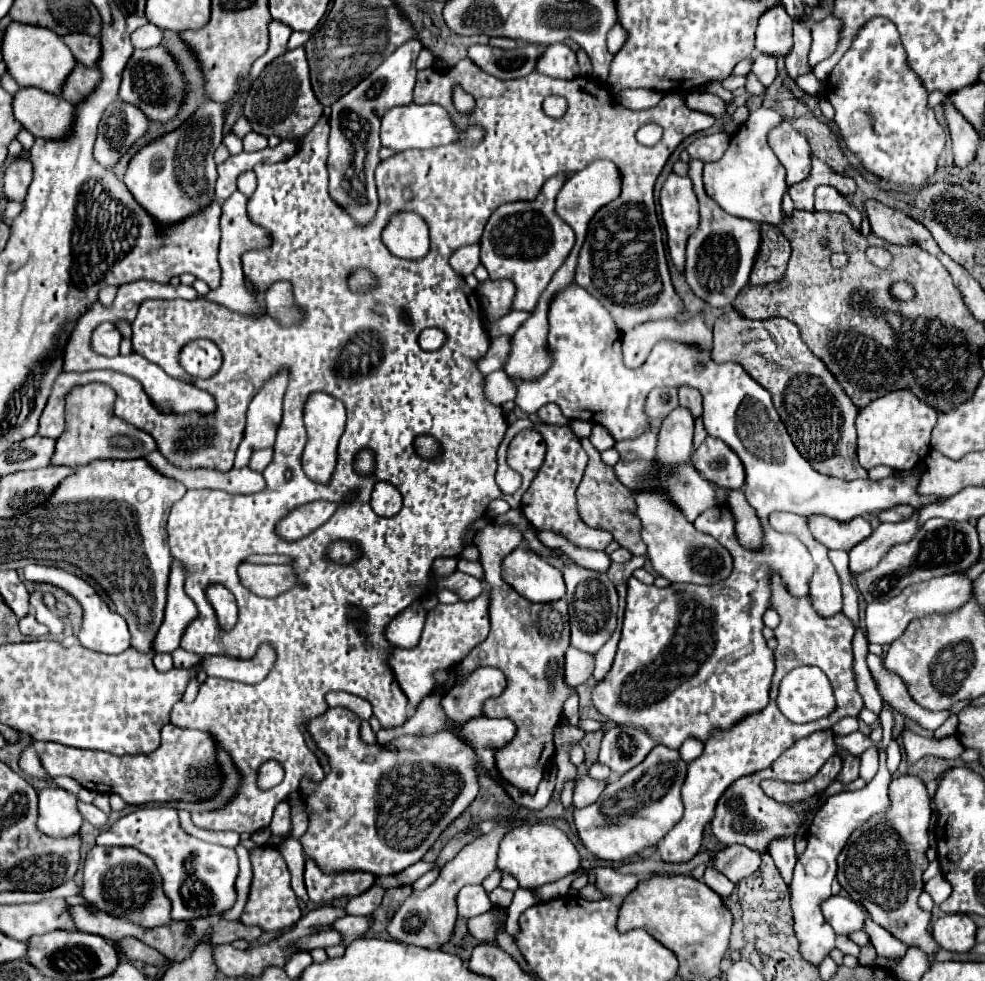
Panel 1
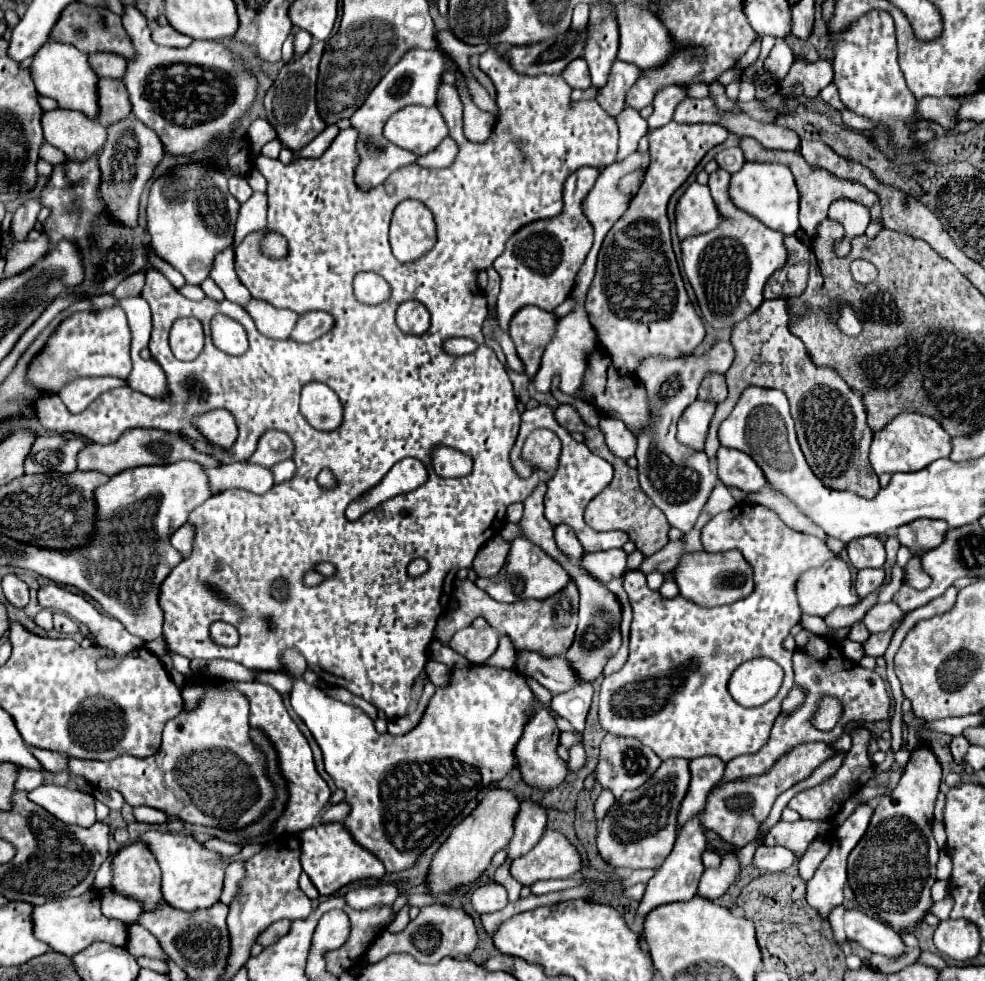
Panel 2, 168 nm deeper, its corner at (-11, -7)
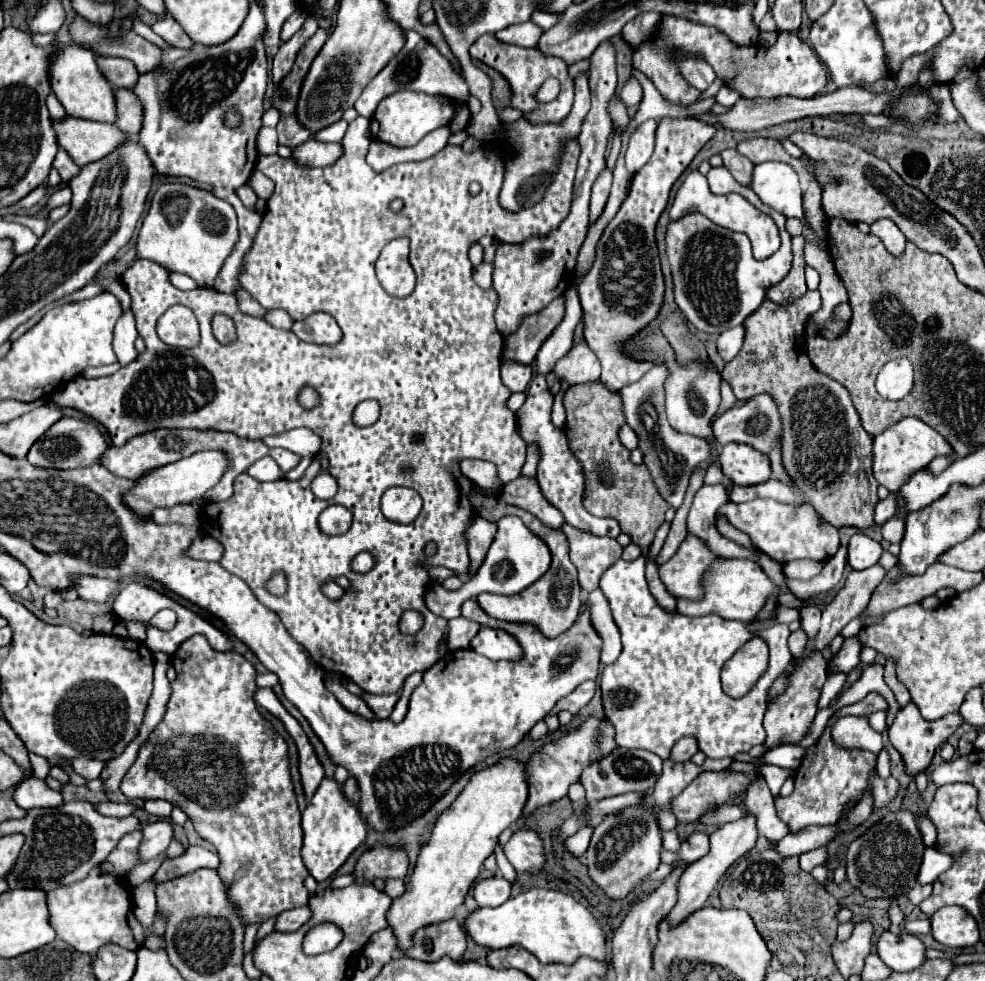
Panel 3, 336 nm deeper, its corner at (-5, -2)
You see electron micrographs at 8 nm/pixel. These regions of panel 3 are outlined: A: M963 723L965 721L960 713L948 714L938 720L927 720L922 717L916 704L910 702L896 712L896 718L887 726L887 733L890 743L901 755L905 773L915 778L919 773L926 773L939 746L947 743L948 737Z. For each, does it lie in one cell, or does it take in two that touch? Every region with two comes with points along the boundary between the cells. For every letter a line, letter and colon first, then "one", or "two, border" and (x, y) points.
A: one

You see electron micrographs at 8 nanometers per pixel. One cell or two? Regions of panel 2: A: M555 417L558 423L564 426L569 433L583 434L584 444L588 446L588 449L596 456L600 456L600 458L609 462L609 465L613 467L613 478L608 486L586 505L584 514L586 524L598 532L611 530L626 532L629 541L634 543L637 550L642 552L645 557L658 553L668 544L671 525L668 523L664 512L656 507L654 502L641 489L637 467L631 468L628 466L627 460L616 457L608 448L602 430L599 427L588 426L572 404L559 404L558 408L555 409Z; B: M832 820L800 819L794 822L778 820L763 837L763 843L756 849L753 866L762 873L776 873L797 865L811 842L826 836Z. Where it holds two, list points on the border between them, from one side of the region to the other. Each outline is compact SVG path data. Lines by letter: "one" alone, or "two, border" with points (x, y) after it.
A: one
B: two, border (763, 843), (771, 846), (778, 844), (789, 848), (798, 859)

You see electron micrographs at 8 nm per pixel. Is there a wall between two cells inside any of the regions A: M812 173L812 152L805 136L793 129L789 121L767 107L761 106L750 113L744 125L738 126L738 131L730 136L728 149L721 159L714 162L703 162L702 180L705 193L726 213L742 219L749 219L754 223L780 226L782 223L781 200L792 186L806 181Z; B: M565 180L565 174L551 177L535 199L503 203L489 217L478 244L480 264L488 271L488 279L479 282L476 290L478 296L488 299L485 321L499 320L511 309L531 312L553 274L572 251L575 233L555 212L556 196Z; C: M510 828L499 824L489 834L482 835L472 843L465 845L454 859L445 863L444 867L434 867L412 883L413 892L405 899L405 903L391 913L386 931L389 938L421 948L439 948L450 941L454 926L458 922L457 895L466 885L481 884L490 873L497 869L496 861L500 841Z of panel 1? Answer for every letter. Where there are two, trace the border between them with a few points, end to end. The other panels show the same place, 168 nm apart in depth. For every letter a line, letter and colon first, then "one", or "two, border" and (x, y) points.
A: two, border (784, 120), (768, 133), (767, 141), (772, 152), (784, 168), (784, 180), (789, 188)
B: two, border (488, 278), (507, 278), (514, 285), (515, 289), (511, 300), (511, 308)
C: two, border (440, 868), (435, 880), (425, 888), (413, 891)

